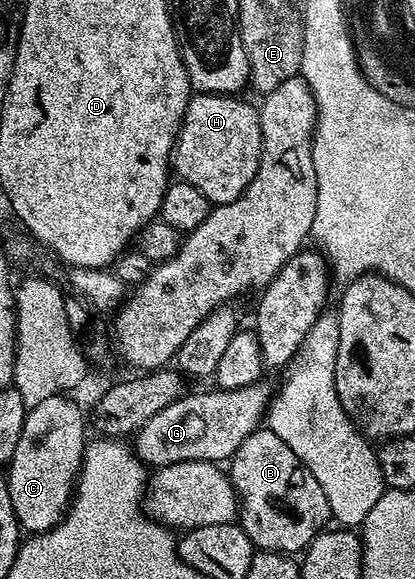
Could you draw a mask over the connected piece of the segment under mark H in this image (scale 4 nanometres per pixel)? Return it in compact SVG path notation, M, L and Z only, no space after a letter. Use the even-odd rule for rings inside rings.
M202 92L190 99L185 117L181 123L181 133L177 136L177 147L173 149L171 168L180 179L195 186L209 199L210 205L235 202L247 190L251 178L259 170L261 157L261 113L233 96L217 96L213 92Z

